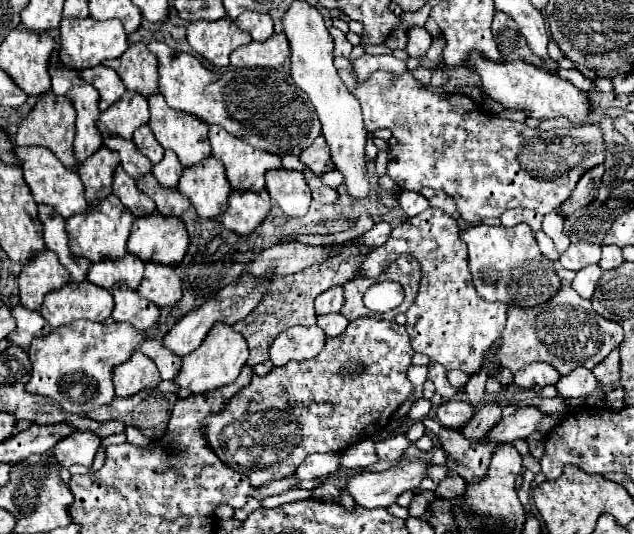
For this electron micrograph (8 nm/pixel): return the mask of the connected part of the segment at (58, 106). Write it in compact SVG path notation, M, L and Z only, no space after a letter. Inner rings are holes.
M51 90L45 92L39 102L31 108L17 130L17 146L45 146L49 148L67 168L73 170L73 136L75 136L75 108L67 96L55 96Z

